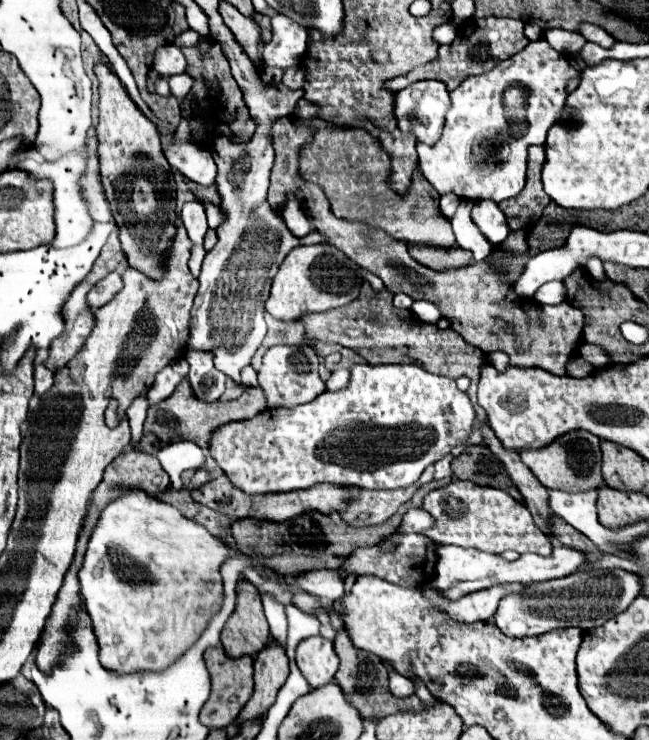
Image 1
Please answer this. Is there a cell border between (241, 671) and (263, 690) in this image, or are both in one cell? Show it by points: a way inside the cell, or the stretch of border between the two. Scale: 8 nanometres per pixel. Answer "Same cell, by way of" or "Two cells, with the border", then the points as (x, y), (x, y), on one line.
Two cells, with the border (236, 721), (242, 708), (253, 694), (253, 659)

